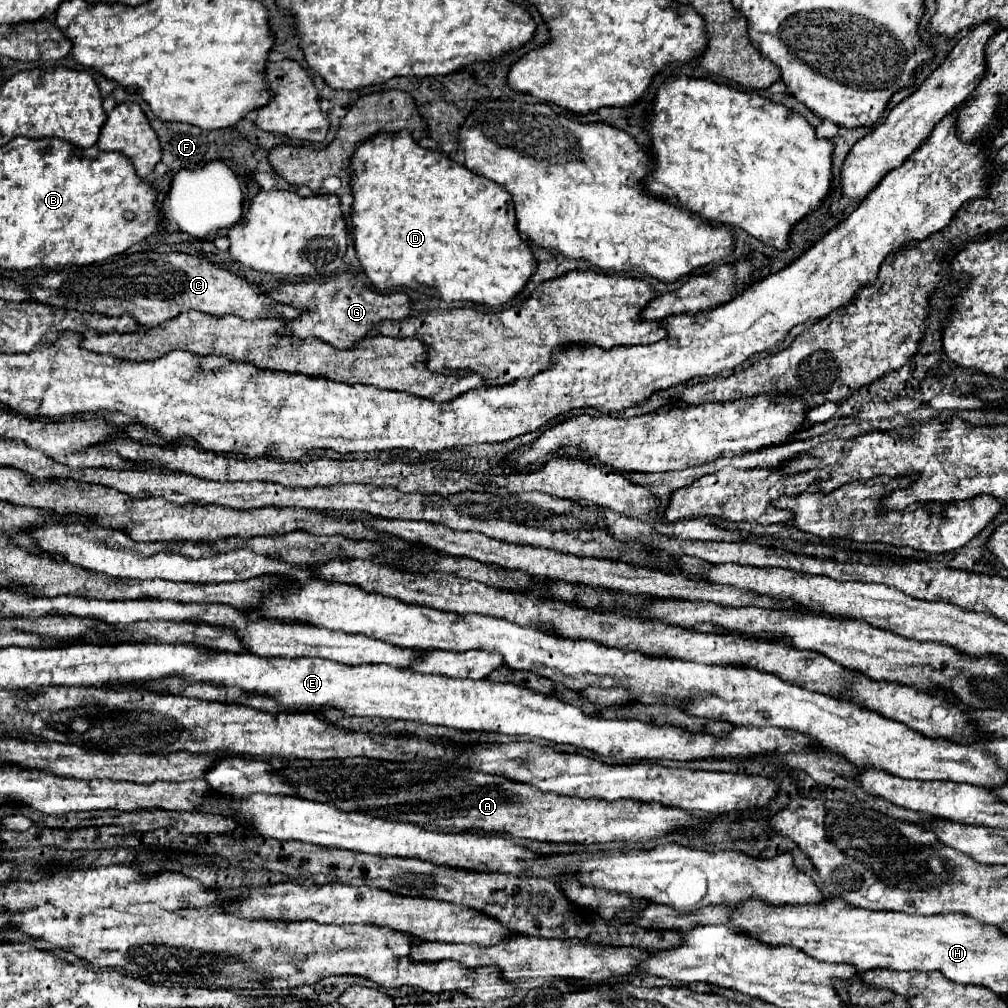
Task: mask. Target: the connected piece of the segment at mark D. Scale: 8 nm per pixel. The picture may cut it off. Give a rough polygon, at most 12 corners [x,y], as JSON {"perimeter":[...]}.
{"perimeter":[[409,132],[353,156],[375,290],[493,308],[537,272],[509,192]]}

